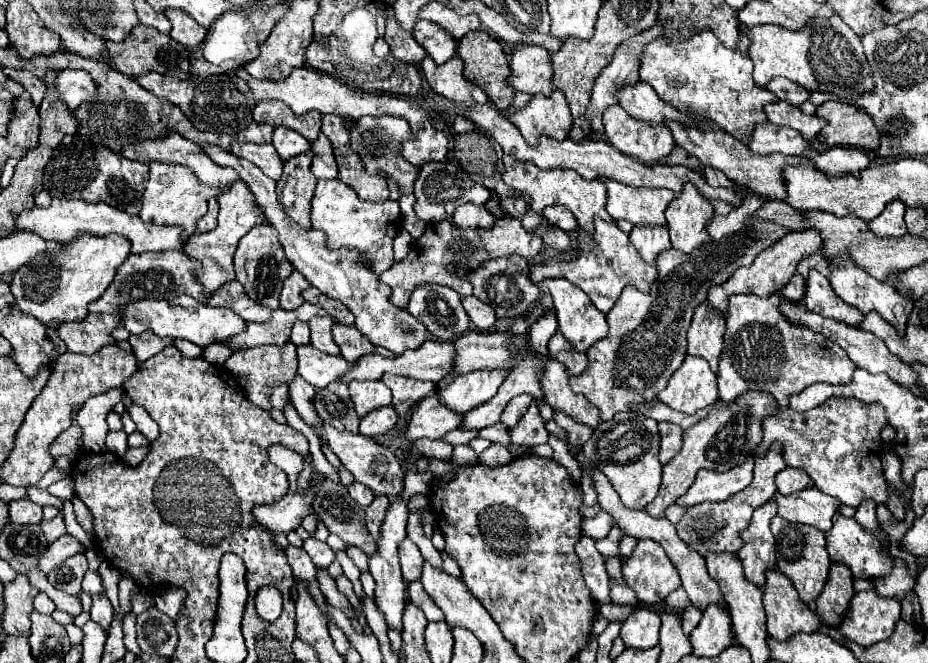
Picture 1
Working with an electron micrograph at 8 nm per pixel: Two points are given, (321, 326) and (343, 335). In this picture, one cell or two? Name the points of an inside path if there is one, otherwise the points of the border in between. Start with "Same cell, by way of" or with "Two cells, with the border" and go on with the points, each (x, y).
Two cells, with the border (336, 322), (336, 324), (332, 327), (332, 335), (333, 340), (337, 343), (338, 349), (340, 349), (340, 355)

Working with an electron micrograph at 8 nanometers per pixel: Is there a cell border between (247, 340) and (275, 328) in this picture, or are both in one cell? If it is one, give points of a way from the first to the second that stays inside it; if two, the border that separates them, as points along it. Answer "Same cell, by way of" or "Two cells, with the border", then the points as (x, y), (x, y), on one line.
Same cell, by way of (261, 336)

